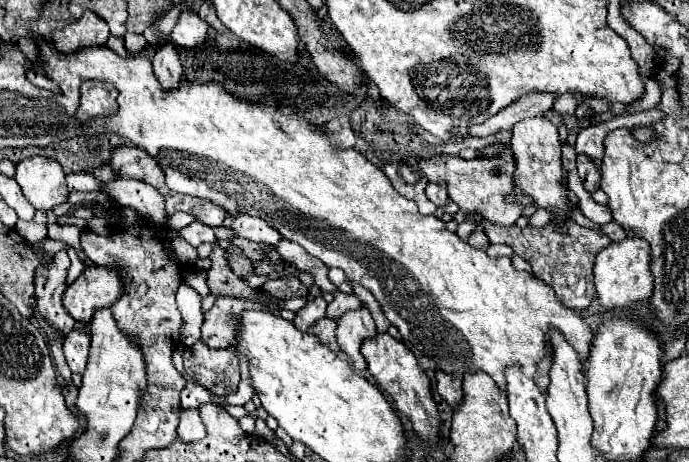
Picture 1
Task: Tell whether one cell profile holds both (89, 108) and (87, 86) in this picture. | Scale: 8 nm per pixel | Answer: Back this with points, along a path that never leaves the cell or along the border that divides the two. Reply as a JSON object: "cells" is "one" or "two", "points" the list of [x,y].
{"cells":"one","points":[[85,92]]}

